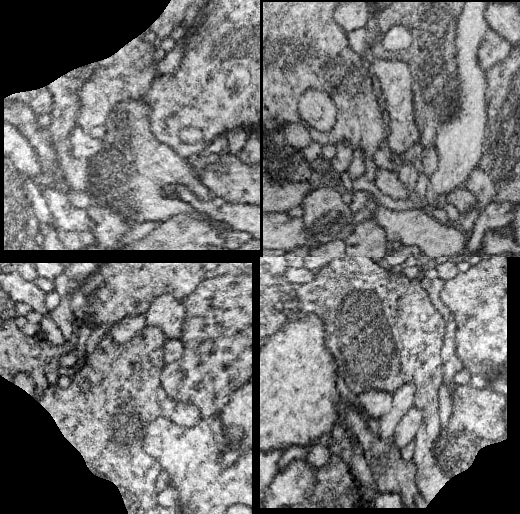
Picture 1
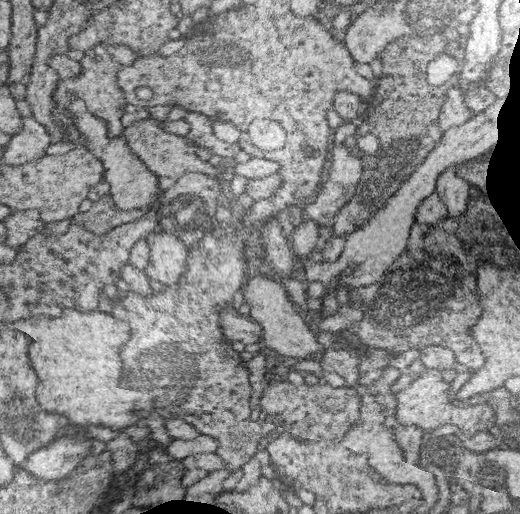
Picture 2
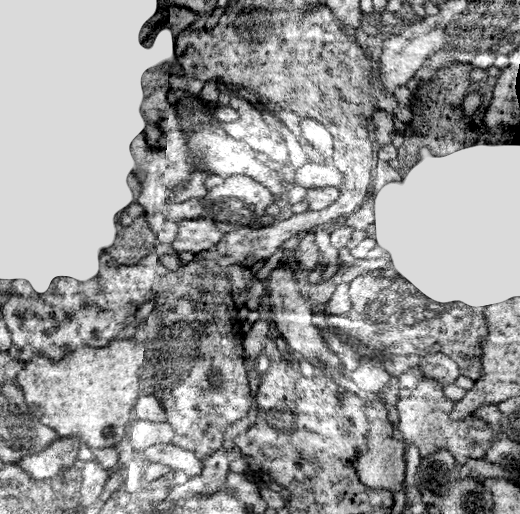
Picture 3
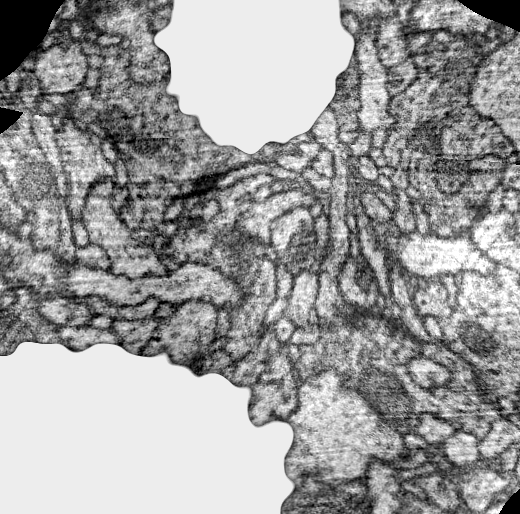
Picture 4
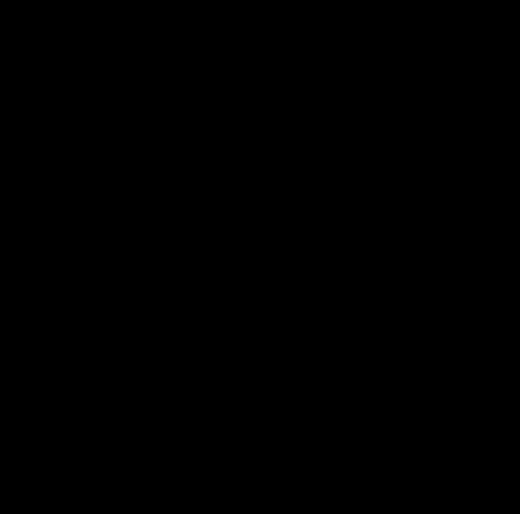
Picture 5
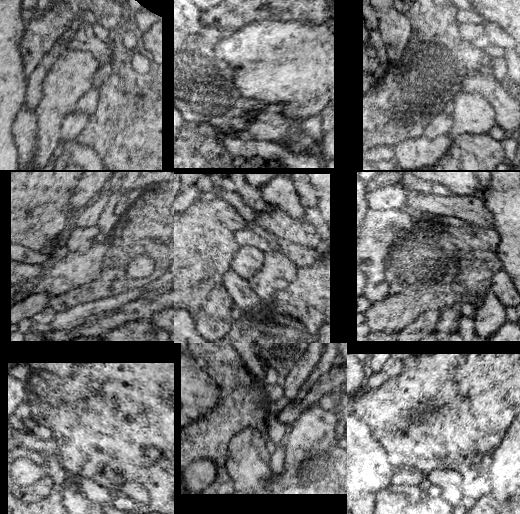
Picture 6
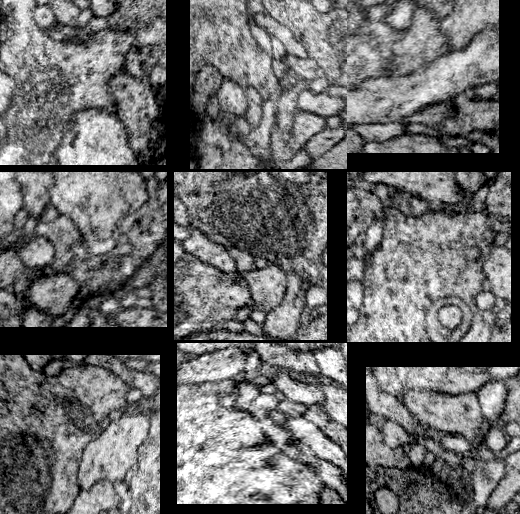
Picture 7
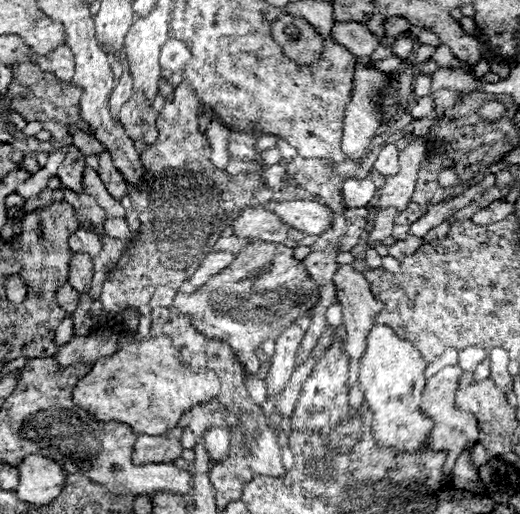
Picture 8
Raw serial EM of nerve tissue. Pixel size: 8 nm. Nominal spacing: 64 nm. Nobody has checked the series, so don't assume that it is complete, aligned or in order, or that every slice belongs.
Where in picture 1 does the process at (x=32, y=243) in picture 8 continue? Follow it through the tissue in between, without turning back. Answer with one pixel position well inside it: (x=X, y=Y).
(x=103, y=430)

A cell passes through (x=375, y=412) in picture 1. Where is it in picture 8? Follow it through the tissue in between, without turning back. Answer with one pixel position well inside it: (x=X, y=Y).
(x=216, y=443)

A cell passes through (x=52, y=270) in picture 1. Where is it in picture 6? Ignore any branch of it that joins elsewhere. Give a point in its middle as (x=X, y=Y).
(x=416, y=331)

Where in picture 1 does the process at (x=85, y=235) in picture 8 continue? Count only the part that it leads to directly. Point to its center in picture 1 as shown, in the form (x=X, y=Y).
(x=123, y=331)

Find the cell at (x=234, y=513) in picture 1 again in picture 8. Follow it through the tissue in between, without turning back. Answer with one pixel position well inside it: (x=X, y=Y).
(x=41, y=479)

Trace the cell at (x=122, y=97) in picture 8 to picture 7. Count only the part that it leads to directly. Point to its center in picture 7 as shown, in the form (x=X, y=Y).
(x=377, y=132)

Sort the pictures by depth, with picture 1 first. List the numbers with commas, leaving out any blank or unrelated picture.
1, 2, 3, 4, 6, 7, 8

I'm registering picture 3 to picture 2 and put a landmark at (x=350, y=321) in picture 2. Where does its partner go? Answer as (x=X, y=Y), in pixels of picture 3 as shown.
(x=345, y=310)

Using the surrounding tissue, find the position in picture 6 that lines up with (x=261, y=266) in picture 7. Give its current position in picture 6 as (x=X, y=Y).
(x=456, y=110)

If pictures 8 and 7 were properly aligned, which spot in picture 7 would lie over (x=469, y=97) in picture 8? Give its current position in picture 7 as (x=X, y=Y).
(x=451, y=508)

